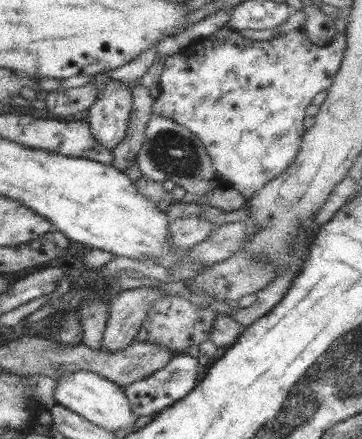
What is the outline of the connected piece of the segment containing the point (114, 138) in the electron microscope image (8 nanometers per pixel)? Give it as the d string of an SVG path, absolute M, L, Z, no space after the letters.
M103 74L94 76L94 80L88 84L96 84L101 91L98 99L88 109L91 118L86 122L90 134L100 147L113 150L124 139L128 128L130 89Z

